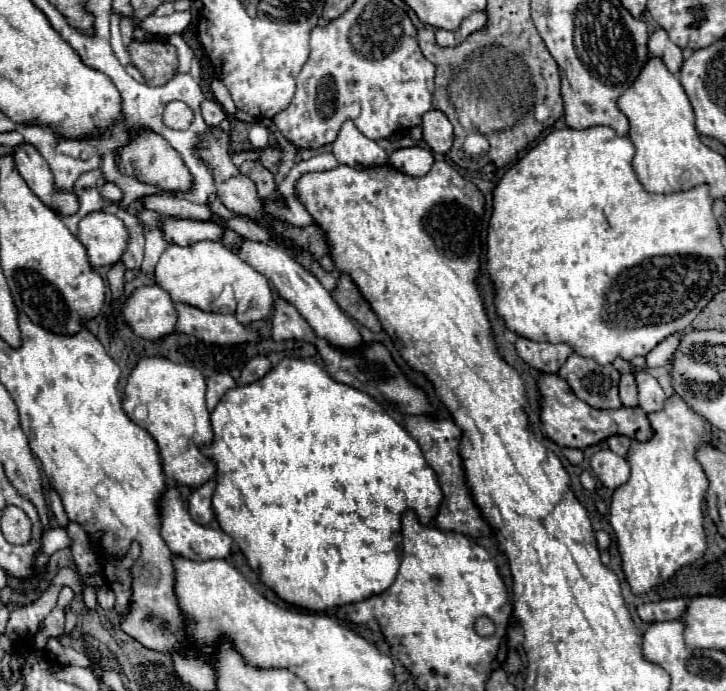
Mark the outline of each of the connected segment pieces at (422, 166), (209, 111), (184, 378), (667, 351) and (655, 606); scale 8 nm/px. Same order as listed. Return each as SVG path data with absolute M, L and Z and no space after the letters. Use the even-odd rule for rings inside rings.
M408 147L408 149L398 149L390 155L390 165L406 175L420 177L430 171L434 163L434 155L424 149L424 147Z
M208 99L202 103L202 115L204 115L204 121L212 127L218 127L226 119L224 109L216 101L208 101Z
M162 357L140 359L130 371L122 393L122 405L128 417L156 439L164 475L192 489L206 483L216 471L214 463L198 449L200 445L212 441L212 427L208 419L210 413L204 403L204 393L206 383L196 367L172 363L170 359ZM138 409L144 409L144 413Z
M672 335L664 339L660 345L656 345L648 355L646 355L646 367L668 367L672 353L676 351L680 341L680 335Z
M678 597L678 599L664 599L658 603L648 603L648 605L640 605L638 607L638 615L642 621L654 623L654 621L672 621L672 619L680 619L686 613L690 599L686 597Z

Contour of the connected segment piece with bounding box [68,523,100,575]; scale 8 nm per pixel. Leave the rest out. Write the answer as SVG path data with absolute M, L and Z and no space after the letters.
M70 523L68 525L68 535L72 539L70 549L72 549L72 557L74 557L74 563L76 563L78 571L82 575L98 573L100 571L100 563L98 563L96 553L90 547L90 539L88 539L86 531L78 523Z

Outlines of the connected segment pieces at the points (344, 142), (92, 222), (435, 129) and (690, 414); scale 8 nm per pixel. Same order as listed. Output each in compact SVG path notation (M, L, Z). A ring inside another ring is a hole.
M346 121L338 133L338 139L332 143L332 153L338 163L344 163L354 169L378 167L388 163L386 151L372 139L364 137L352 121Z
M96 211L80 221L78 239L88 249L90 265L98 269L112 267L122 259L130 243L130 233L116 215Z
M430 109L422 117L422 135L424 135L424 143L436 155L446 155L452 147L452 125L446 119L446 115L436 109Z
M670 397L666 401L664 411L648 415L654 435L646 443L632 441L628 463L632 469L630 479L620 485L610 503L610 523L616 533L616 545L622 561L622 571L626 575L626 581L634 595L644 595L652 587L668 581L678 569L684 565L694 563L702 553L706 551L706 535L704 535L704 513L702 513L702 501L704 493L708 489L708 479L696 461L694 453L700 443L710 443L710 435L706 433L706 421L696 415L680 397Z

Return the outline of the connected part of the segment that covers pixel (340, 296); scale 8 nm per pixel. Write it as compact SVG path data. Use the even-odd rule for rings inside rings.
M340 275L338 277L338 287L332 293L336 303L340 305L340 309L352 317L354 321L358 321L360 325L368 327L374 333L380 333L382 327L378 323L378 317L374 315L374 311L370 309L370 305L364 301L364 297L360 295L360 291L356 289L356 285L350 281L348 275Z

